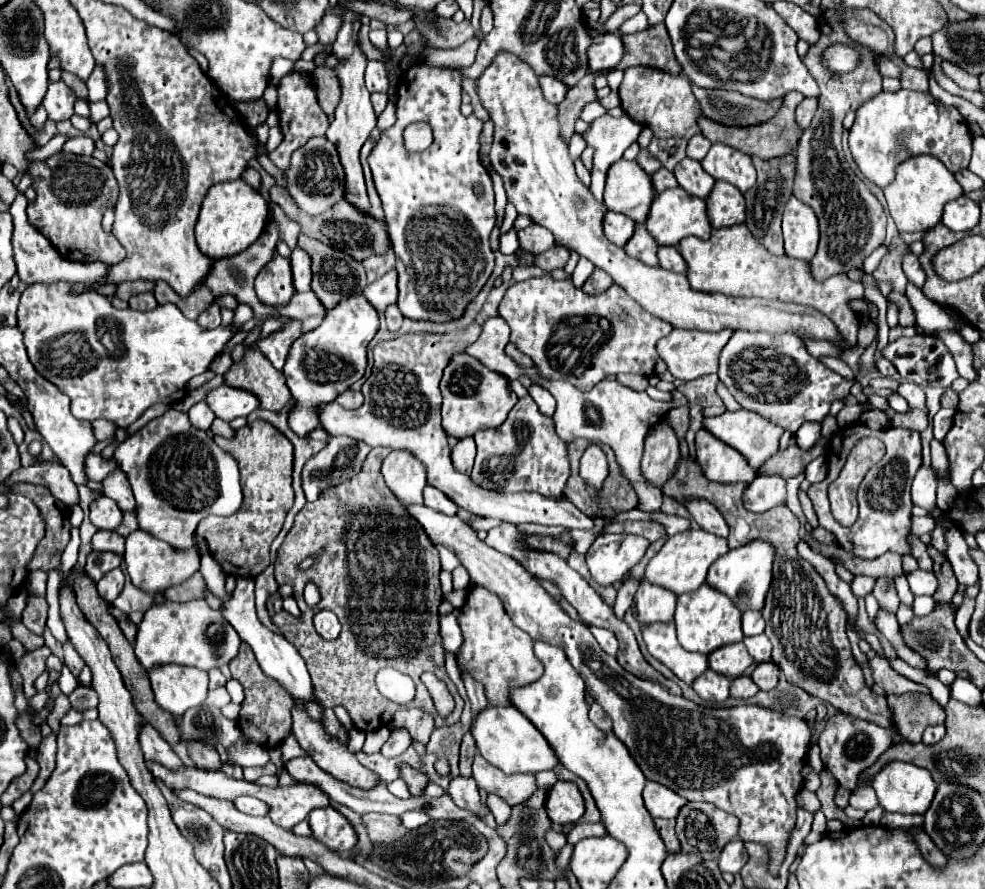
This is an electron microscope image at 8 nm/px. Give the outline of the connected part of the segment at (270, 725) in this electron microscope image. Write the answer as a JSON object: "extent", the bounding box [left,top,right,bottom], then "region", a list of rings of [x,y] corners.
{"extent":[229,642,291,750],"region":[[[245,642],[241,644],[239,656],[233,658],[233,662],[229,662],[229,668],[231,668],[233,678],[239,680],[245,690],[245,700],[241,704],[241,712],[237,718],[237,724],[239,724],[239,730],[243,732],[245,742],[269,746],[269,750],[279,748],[281,742],[291,732],[291,718],[289,718],[291,698],[289,698],[289,694],[285,694],[285,690],[281,690],[281,686],[277,686],[277,682],[273,682],[273,678],[263,674],[263,670],[257,666],[257,660],[253,658],[253,652],[249,650],[249,646],[245,646]]]}

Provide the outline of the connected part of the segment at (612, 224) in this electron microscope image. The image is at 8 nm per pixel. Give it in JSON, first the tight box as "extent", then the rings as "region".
{"extent":[603,212,635,246],"region":[[[607,212],[605,220],[603,220],[603,228],[605,228],[605,236],[615,244],[615,246],[625,246],[625,242],[633,236],[635,230],[635,222],[631,218],[627,218],[625,214],[617,214],[617,212]]]}

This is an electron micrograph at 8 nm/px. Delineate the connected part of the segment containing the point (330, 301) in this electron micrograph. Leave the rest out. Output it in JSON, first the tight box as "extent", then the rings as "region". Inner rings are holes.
{"extent":[299,234,367,308],"region":[[[299,234],[299,248],[309,252],[309,256],[311,256],[311,270],[313,270],[311,290],[317,294],[317,298],[321,300],[321,304],[325,308],[337,306],[337,302],[341,298],[349,298],[349,296],[361,294],[363,288],[367,286],[363,264],[357,262],[355,258],[351,258],[349,254],[345,254],[345,252],[333,248],[333,246],[325,246],[323,242],[309,238],[307,234]]]}

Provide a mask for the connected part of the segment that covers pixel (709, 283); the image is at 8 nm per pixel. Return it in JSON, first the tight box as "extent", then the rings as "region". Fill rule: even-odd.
{"extent":[681,224,865,346],"region":[[[737,224],[725,230],[713,230],[709,240],[685,238],[681,240],[681,256],[687,262],[687,278],[693,290],[705,290],[707,294],[729,294],[729,296],[755,296],[781,302],[795,302],[811,306],[823,312],[837,327],[847,346],[857,344],[860,325],[859,315],[851,309],[851,300],[865,298],[863,284],[851,282],[847,274],[835,274],[825,282],[817,282],[811,274],[811,266],[801,260],[787,256],[773,256],[753,238],[745,224]]]}

